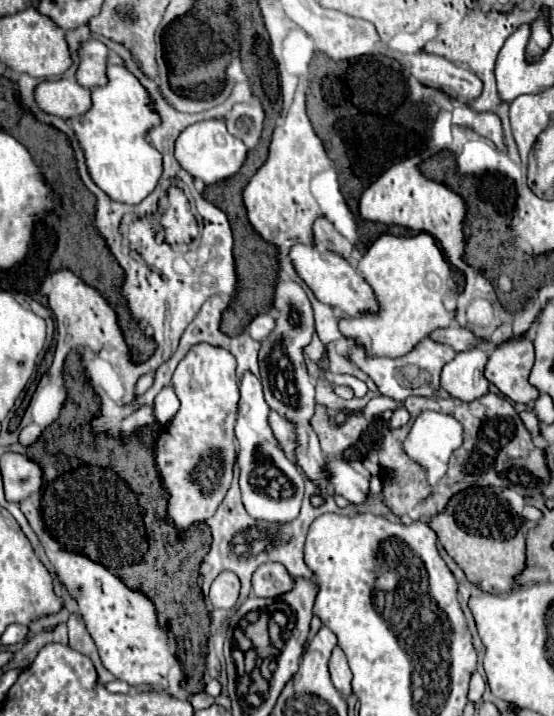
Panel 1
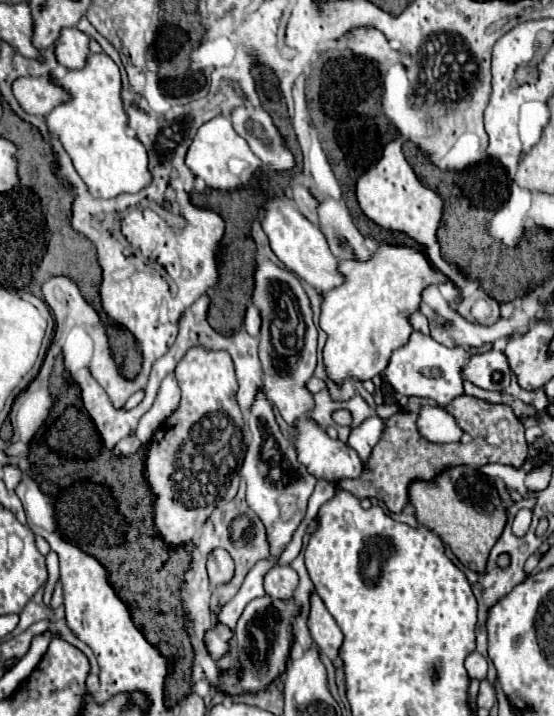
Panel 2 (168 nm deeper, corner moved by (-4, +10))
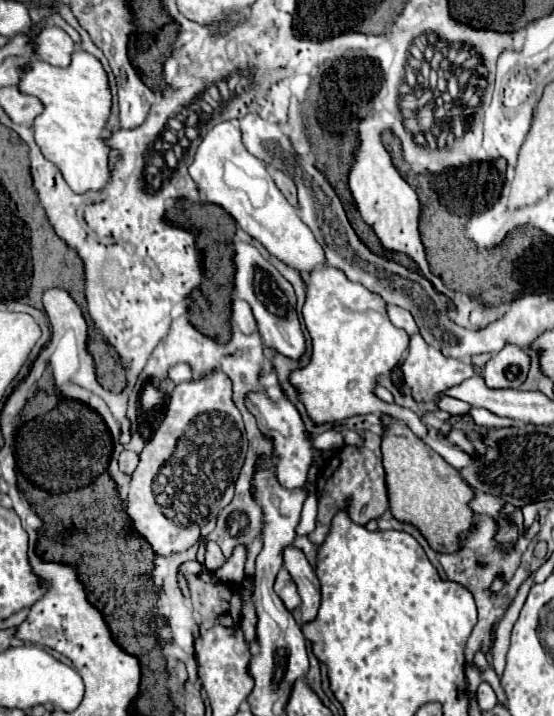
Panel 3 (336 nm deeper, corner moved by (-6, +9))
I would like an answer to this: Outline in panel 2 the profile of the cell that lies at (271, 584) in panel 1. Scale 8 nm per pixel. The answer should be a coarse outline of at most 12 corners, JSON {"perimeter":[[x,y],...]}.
{"perimeter":[[274,566],[264,576],[272,598],[290,598],[298,574],[290,566]]}

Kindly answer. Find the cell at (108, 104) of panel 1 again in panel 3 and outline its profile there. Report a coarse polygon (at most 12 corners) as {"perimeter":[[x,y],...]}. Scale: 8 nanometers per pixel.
{"perimeter":[[32,59],[18,91],[38,97],[42,155],[72,191],[108,183],[112,97],[100,61]]}

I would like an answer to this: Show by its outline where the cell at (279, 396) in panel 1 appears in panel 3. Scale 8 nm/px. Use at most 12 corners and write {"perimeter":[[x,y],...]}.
{"perimeter":[[232,241],[234,295],[264,345],[304,353],[292,285],[256,247]]}

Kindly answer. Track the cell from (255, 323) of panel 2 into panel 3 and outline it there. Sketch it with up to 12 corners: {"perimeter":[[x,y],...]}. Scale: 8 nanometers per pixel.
{"perimeter":[[234,297],[232,329],[254,333],[256,321],[248,303]]}

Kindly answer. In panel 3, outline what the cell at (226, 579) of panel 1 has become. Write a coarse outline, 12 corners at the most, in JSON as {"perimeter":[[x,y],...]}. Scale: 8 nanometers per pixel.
{"perimeter":[[214,541],[206,543],[204,563],[216,571],[224,563],[224,555]]}

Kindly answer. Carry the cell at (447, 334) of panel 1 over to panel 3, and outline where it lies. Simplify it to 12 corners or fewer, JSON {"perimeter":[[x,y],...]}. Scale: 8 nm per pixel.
{"perimeter":[[386,305],[386,313],[396,327],[408,335],[418,333],[412,315],[396,305]]}

